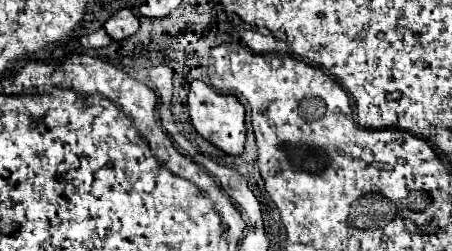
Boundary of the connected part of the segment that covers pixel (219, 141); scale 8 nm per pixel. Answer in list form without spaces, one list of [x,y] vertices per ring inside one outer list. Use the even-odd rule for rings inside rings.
[[[194,80],[188,92],[188,112],[196,132],[204,140],[208,140],[210,144],[214,144],[216,148],[230,156],[240,156],[244,152],[244,106],[238,102],[236,96],[218,94],[204,82]]]

